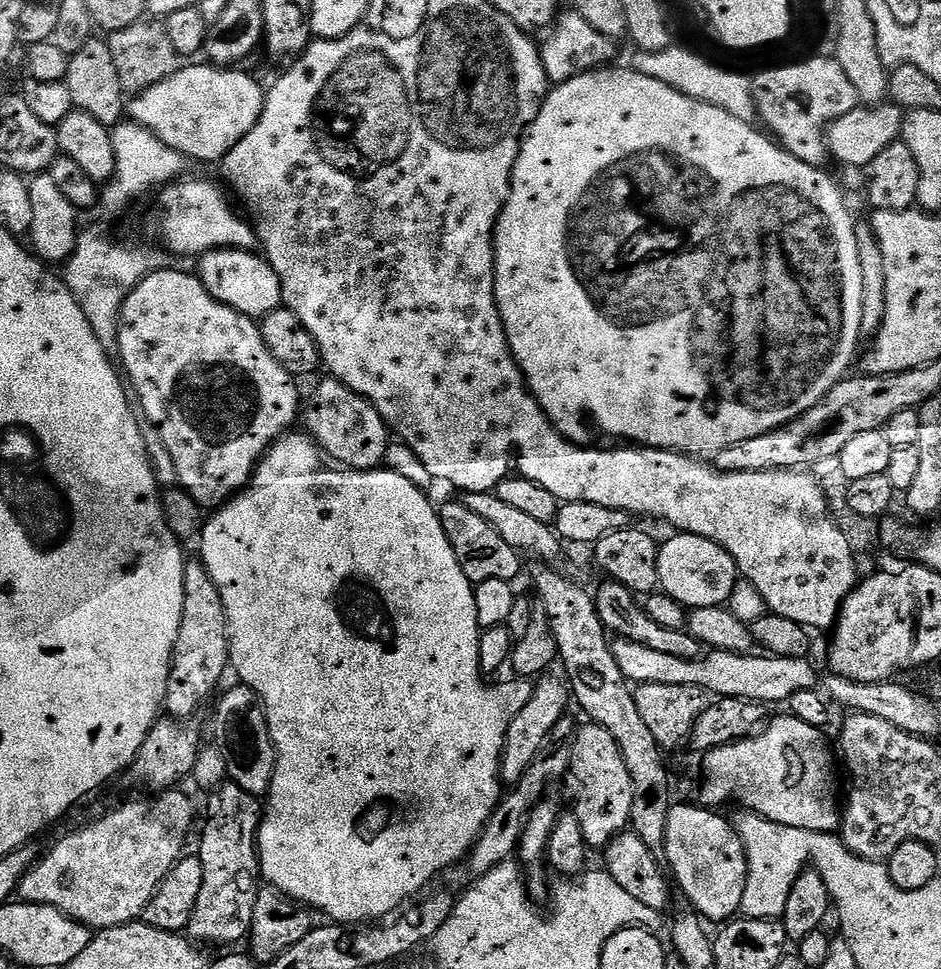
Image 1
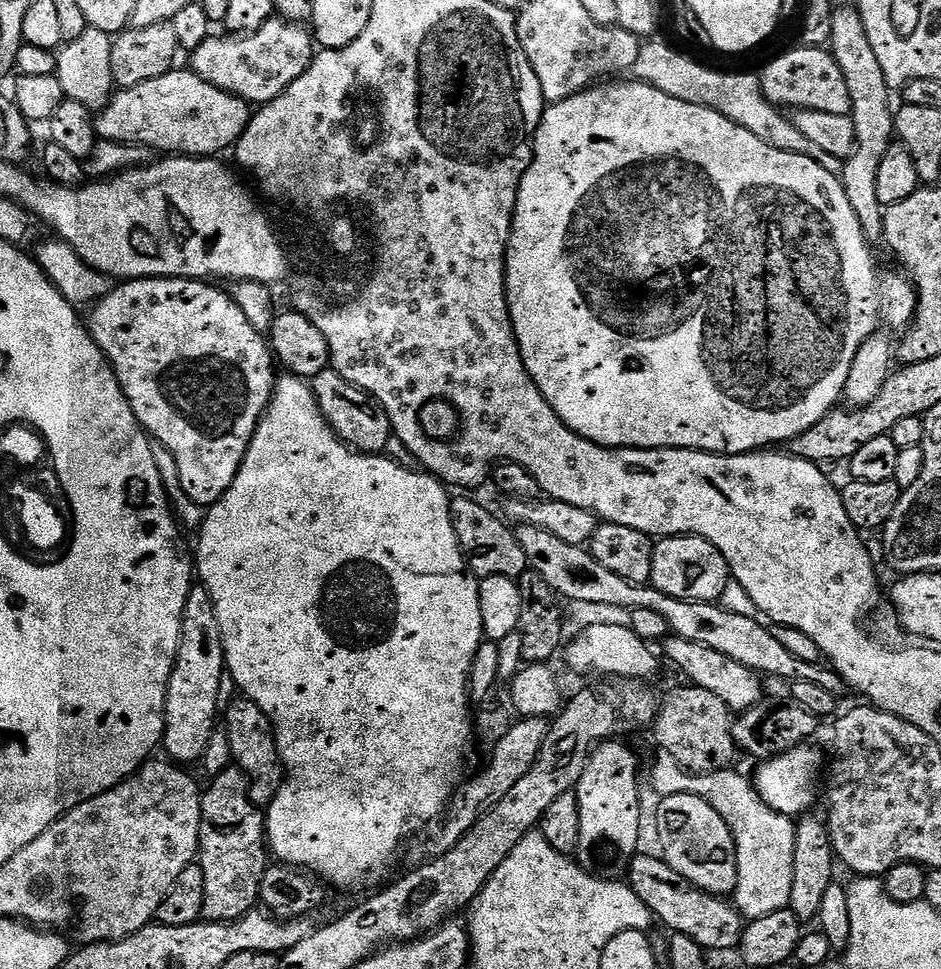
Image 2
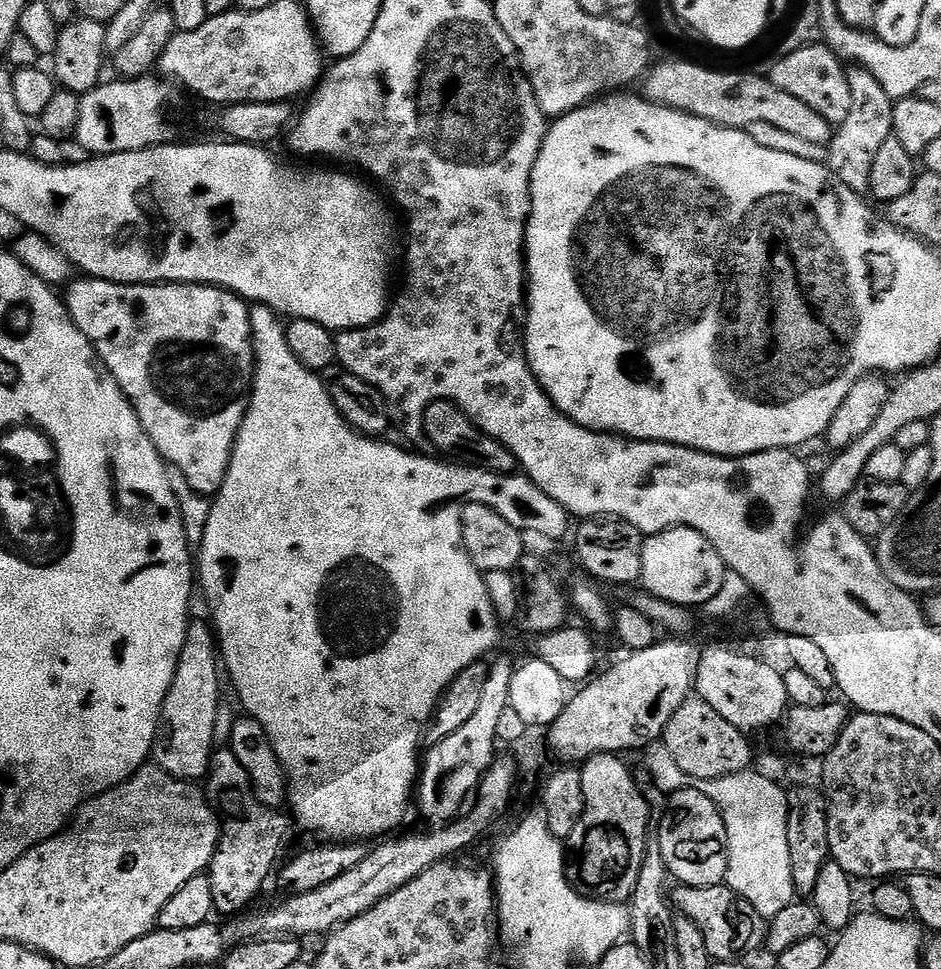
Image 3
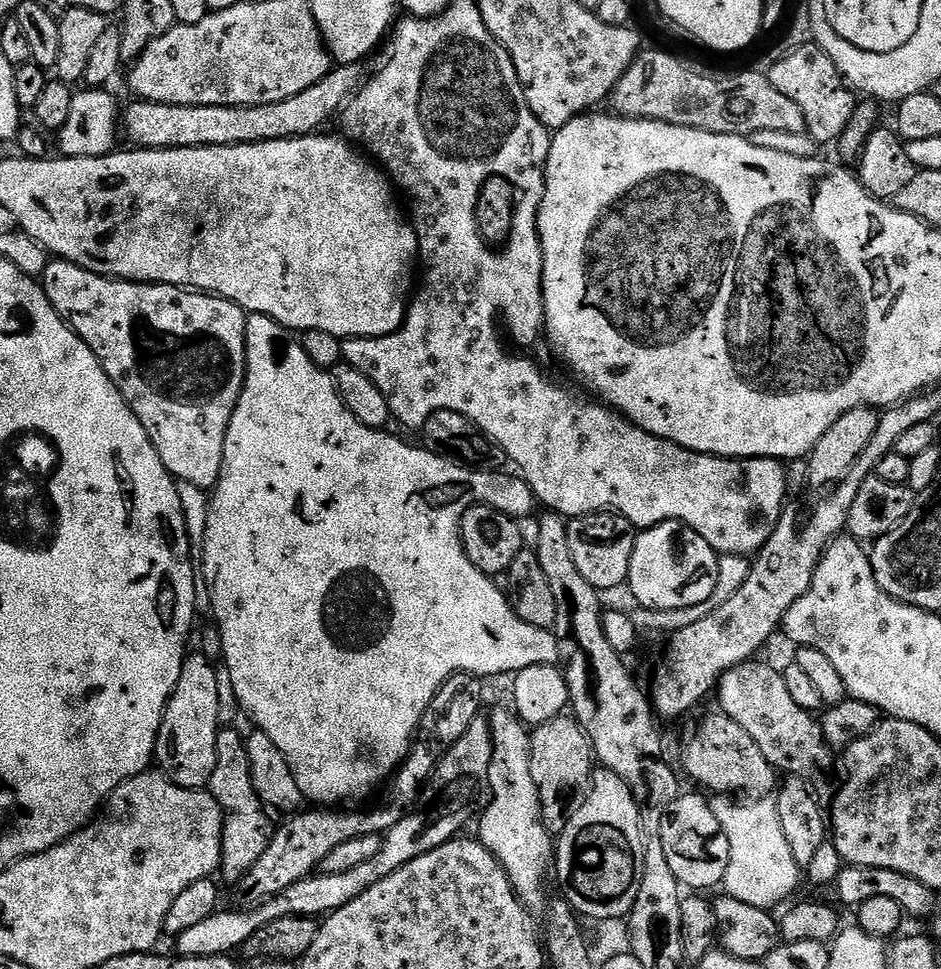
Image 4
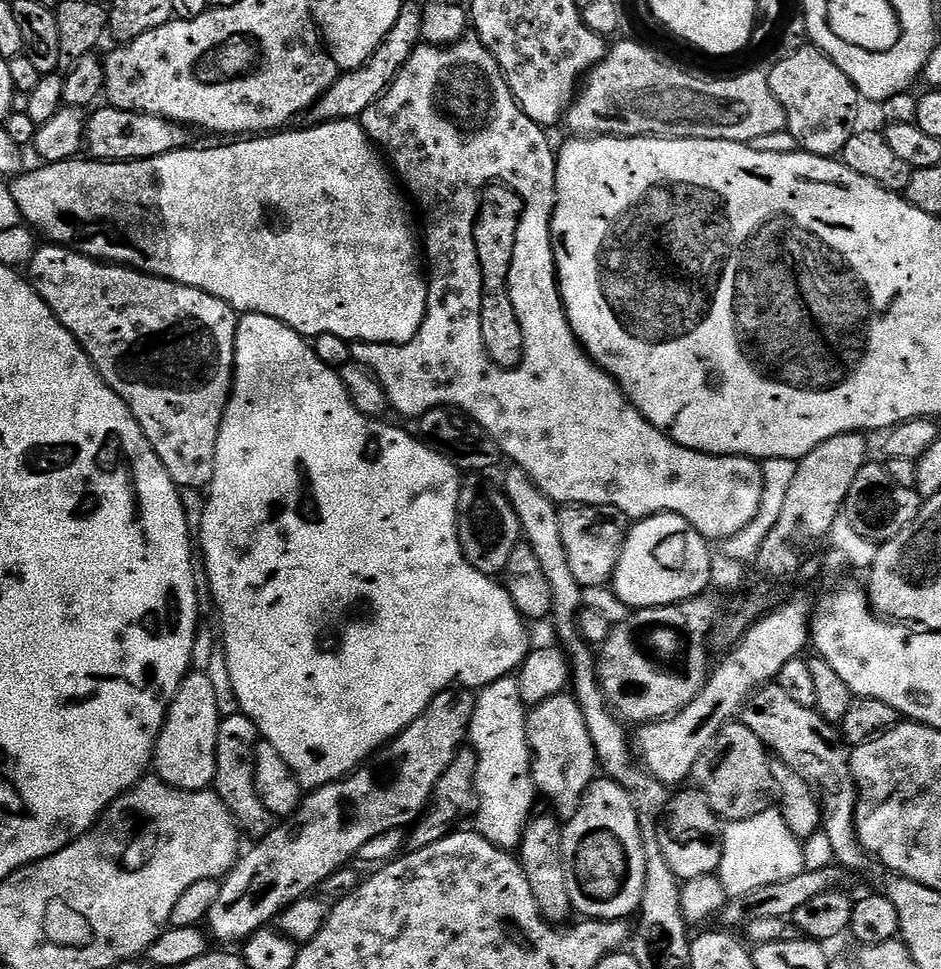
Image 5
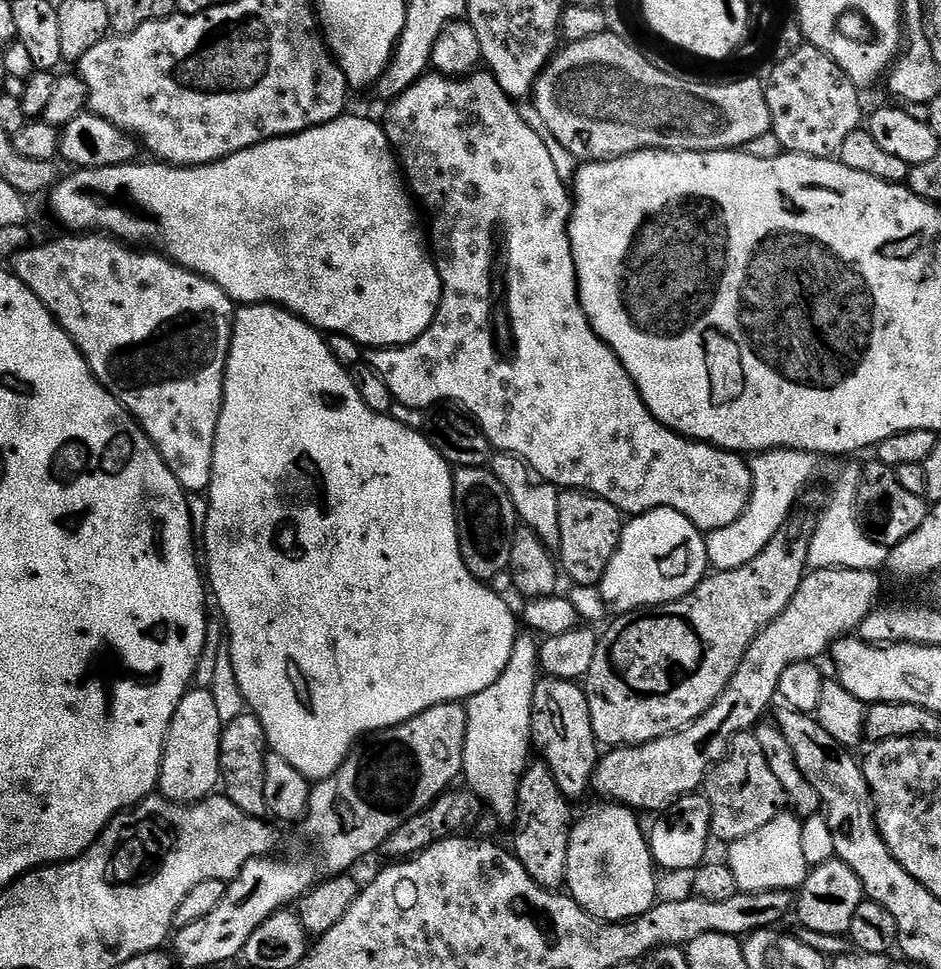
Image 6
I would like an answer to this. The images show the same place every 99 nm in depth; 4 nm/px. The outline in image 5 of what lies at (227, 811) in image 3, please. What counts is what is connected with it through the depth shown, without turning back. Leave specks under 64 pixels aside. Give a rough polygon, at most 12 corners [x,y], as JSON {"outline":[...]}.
{"outline":[[248,716],[221,719],[214,791],[241,833],[263,838],[274,817],[254,786],[262,737]]}

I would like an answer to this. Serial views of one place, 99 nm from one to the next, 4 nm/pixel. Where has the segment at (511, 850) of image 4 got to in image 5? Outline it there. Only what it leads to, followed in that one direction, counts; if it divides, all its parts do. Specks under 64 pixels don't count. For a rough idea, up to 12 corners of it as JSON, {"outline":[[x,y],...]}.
{"outline":[[517,681],[479,689],[474,828],[519,849],[538,801]]}

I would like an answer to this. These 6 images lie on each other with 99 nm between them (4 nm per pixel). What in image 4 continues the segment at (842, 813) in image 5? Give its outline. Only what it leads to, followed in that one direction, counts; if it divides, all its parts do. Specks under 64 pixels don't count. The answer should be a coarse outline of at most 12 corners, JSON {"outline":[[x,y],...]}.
{"outline":[[739,664],[719,711],[789,776],[838,764],[820,720],[790,698],[783,671]]}

